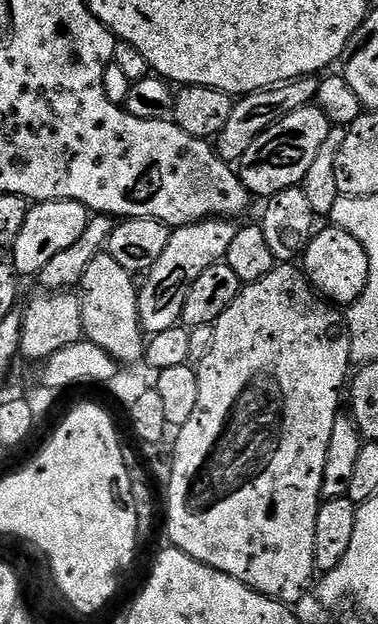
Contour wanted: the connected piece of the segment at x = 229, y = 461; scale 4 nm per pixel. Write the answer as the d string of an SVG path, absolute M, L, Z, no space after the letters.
M278 263L263 278L253 284L246 284L241 293L223 310L223 314L213 325L215 346L207 358L196 365L199 378L199 402L195 414L176 433L173 444L173 469L169 492L169 541L168 543L191 558L243 582L253 592L278 600L280 604L297 606L309 592L309 583L317 572L315 562L315 522L323 503L323 466L327 466L327 446L331 446L331 430L339 419L337 407L343 404L343 389L351 376L351 338L349 325L340 307L326 300L308 276L296 263Z

